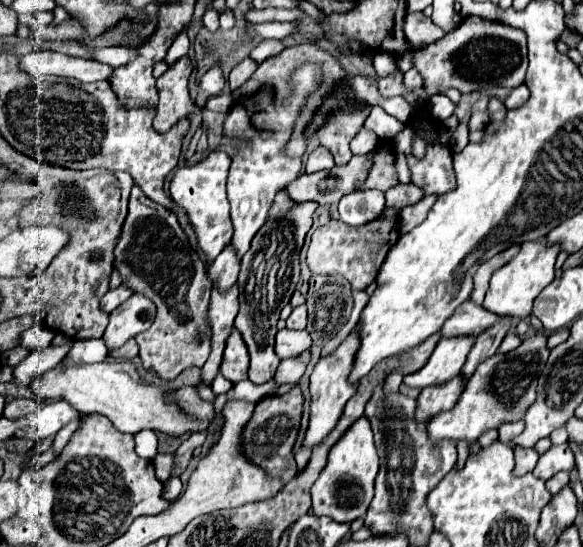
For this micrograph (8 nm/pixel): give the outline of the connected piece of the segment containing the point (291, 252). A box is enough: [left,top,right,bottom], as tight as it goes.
[234,202,318,384]

